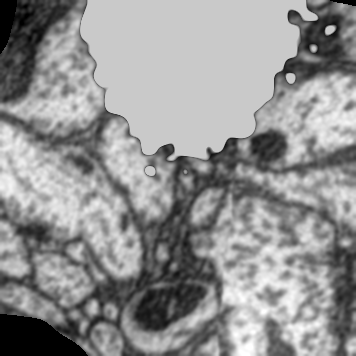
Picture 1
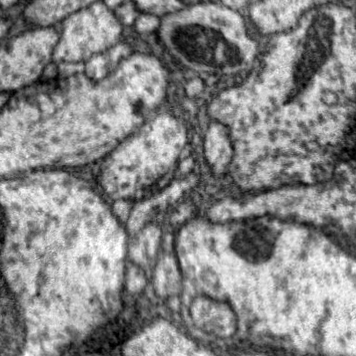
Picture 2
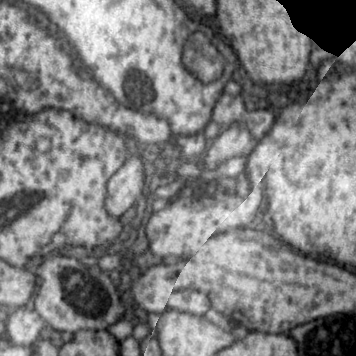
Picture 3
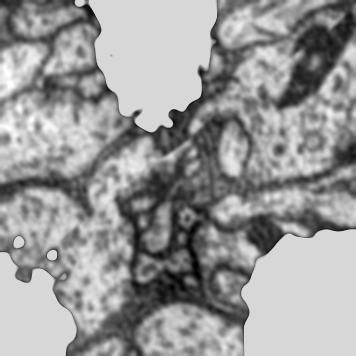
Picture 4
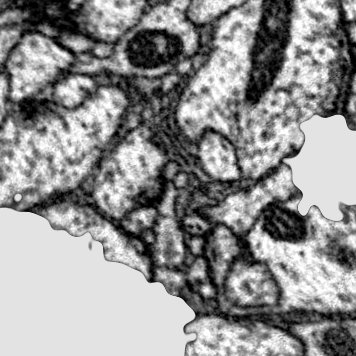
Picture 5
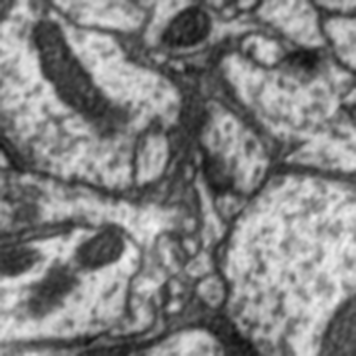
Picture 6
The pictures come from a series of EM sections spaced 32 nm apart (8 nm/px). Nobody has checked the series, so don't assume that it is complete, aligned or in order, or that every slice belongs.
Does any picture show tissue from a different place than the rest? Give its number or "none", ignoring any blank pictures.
none

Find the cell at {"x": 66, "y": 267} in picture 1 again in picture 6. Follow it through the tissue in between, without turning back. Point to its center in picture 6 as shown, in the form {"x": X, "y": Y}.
{"x": 294, "y": 17}

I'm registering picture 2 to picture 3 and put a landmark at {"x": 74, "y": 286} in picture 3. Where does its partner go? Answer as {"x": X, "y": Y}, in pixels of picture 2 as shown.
{"x": 214, "y": 49}

